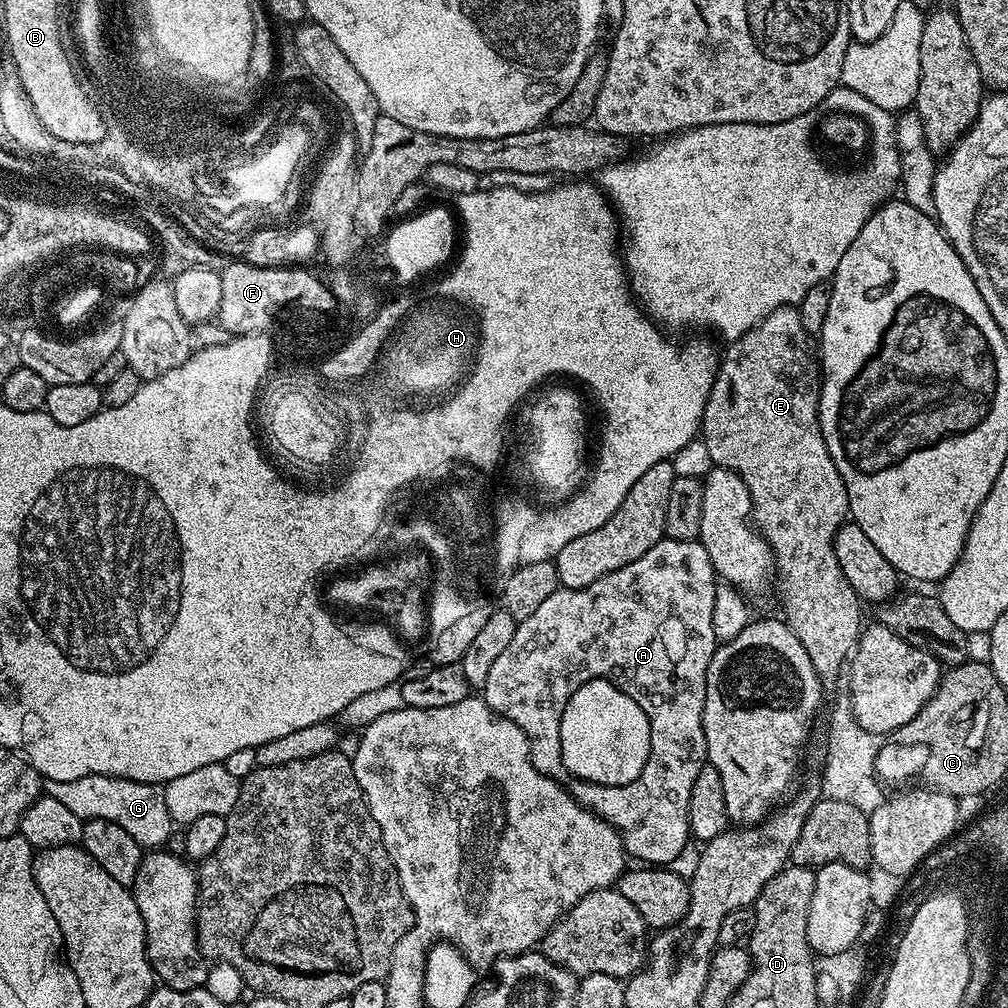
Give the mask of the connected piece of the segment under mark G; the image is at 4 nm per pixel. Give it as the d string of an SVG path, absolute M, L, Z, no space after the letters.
M94 774L86 778L74 778L74 782L49 780L46 792L82 821L102 818L106 822L114 822L114 826L122 826L122 830L126 830L126 834L130 834L130 838L134 838L134 842L138 842L145 850L156 850L167 845L174 831L170 810L166 810L164 790L159 784L143 784L137 780Z

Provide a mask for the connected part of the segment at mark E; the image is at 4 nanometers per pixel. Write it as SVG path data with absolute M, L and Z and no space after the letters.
M791 306L774 309L772 313L766 314L752 329L746 330L737 340L731 341L727 345L728 349L722 352L719 357L716 381L710 390L708 401L704 407L702 443L706 446L706 450L710 450L710 458L715 467L730 470L734 474L738 474L738 478L742 478L742 482L746 482L746 490L750 494L750 502L752 503L751 519L754 521L756 531L764 537L764 541L768 543L768 549L773 554L774 572L778 580L780 576L780 596L784 599L785 614L783 613L783 615L786 617L786 623L798 638L798 642L802 642L806 654L810 654L810 662L818 674L821 685L829 686L828 684L834 683L839 678L840 667L843 664L845 667L846 661L853 653L862 634L862 623L860 624L862 601L860 595L854 590L854 586L850 586L850 582L846 582L846 578L842 574L842 566L838 566L838 554L834 554L834 546L832 545L840 528L850 516L848 495L846 494L846 486L842 482L842 474L838 474L838 466L834 466L834 458L830 458L826 438L822 438L822 430L820 429L822 368L818 363L813 341L811 344L808 340L811 340L810 333L806 330L806 326L802 326L800 309Z

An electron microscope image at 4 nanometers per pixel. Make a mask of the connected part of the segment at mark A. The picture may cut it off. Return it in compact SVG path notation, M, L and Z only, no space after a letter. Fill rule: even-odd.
M659 540L642 558L630 562L630 566L622 566L622 570L614 570L614 574L606 574L606 578L598 578L598 582L590 582L590 586L585 588L562 588L556 589L530 618L519 621L514 630L514 639L506 650L502 650L502 655L494 662L490 674L486 678L486 686L482 689L482 699L492 712L497 712L502 718L514 722L526 734L528 739L528 749L532 755L532 761L537 770L544 776L550 776L553 780L560 782L565 779L566 771L562 760L562 741L561 727L562 714L570 702L571 695L574 694L584 683L594 679L609 680L622 691L637 702L638 706L645 711L646 718L649 719L650 726L650 746L649 760L646 762L645 769L638 775L636 781L629 782L625 785L600 785L592 781L573 779L570 784L572 797L580 803L586 810L590 810L596 816L601 816L607 824L611 824L620 834L624 842L625 853L632 856L636 862L643 862L648 866L668 866L684 852L684 847L690 841L688 831L688 807L690 806L690 790L694 790L694 778L698 778L698 770L708 759L706 750L706 738L704 737L704 703L706 702L706 674L710 666L710 658L718 647L718 641L714 634L714 623L711 622L714 611L714 596L718 585L718 577L714 566L710 562L710 554L701 546L699 540Z

